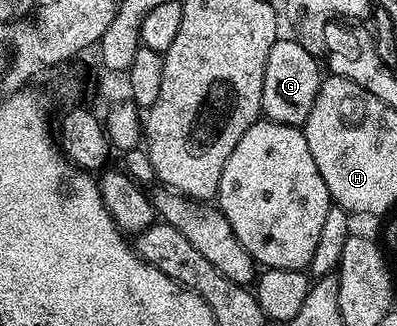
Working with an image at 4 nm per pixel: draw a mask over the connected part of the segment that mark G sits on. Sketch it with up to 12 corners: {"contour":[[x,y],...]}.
{"contour":[[280,38],[265,62],[262,115],[301,126],[321,75],[298,39]]}

